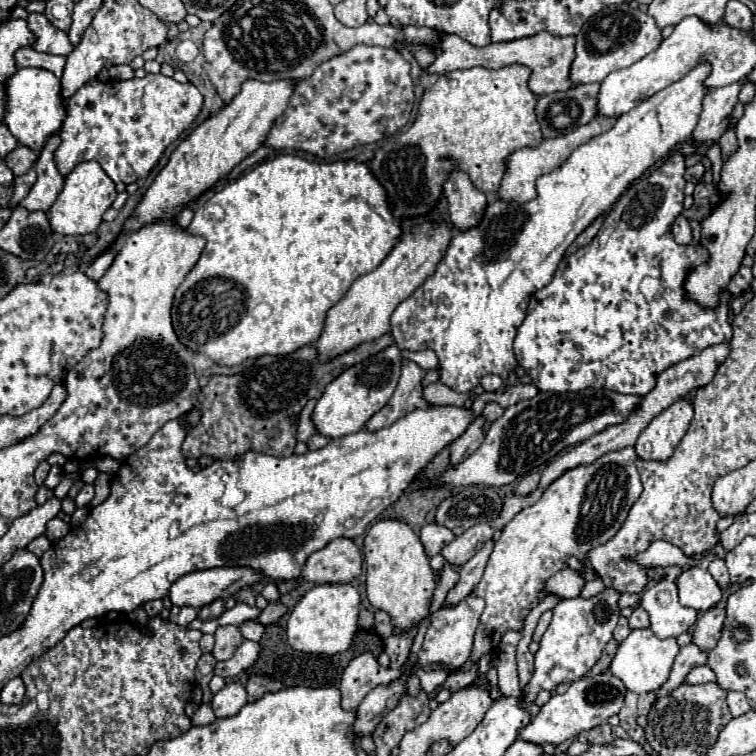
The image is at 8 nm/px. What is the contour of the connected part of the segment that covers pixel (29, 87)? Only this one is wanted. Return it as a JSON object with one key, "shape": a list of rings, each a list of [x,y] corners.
{"shape":[[[17,69],[7,79],[5,83],[5,123],[21,145],[33,151],[39,151],[45,139],[61,129],[61,123],[65,119],[65,101],[59,93],[61,93],[61,83],[55,75],[51,75],[51,71]]]}

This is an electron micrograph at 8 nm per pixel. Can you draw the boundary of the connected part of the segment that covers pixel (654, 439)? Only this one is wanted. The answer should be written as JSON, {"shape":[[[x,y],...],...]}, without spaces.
{"shape":[[[693,389],[689,395],[681,397],[649,421],[635,443],[635,451],[641,459],[667,461],[671,457],[675,445],[683,439],[693,419],[691,399],[695,397],[695,391],[697,389]]]}

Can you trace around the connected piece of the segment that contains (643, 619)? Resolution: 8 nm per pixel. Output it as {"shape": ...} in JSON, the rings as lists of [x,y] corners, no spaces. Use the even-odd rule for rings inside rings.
{"shape":[[[641,605],[633,609],[633,615],[629,617],[629,627],[631,627],[631,629],[643,629],[643,627],[649,627],[647,611],[645,611]]]}

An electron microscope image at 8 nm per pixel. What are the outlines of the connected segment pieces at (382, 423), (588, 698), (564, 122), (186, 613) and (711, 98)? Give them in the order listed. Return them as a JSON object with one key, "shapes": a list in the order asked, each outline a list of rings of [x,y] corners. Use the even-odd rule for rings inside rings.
{"shapes":[[[[403,359],[401,365],[401,377],[397,383],[397,389],[389,403],[377,411],[365,425],[367,431],[379,431],[383,427],[389,427],[395,423],[399,417],[415,411],[415,409],[427,409],[431,407],[425,397],[423,397],[423,387],[421,381],[425,377],[425,369],[421,369],[415,361]]],[[[605,671],[601,675],[589,675],[573,681],[569,689],[561,695],[551,695],[551,699],[539,709],[535,717],[531,717],[529,725],[519,729],[519,739],[535,745],[559,745],[563,741],[569,741],[577,737],[581,731],[593,729],[601,723],[605,723],[611,715],[617,715],[623,707],[627,687],[621,679],[611,675],[611,671]]],[[[589,83],[539,97],[535,113],[543,139],[567,135],[575,127],[587,125],[597,115],[597,93],[599,83]]],[[[171,607],[171,613],[169,613],[169,621],[171,623],[185,627],[193,619],[197,619],[197,611],[193,607]]],[[[745,77],[739,83],[709,89],[709,93],[703,99],[703,111],[701,111],[699,123],[693,131],[693,141],[695,143],[717,141],[721,137],[721,133],[727,129],[731,111],[739,101],[739,91],[741,91],[743,83],[747,83],[747,81],[749,79]]]]}

